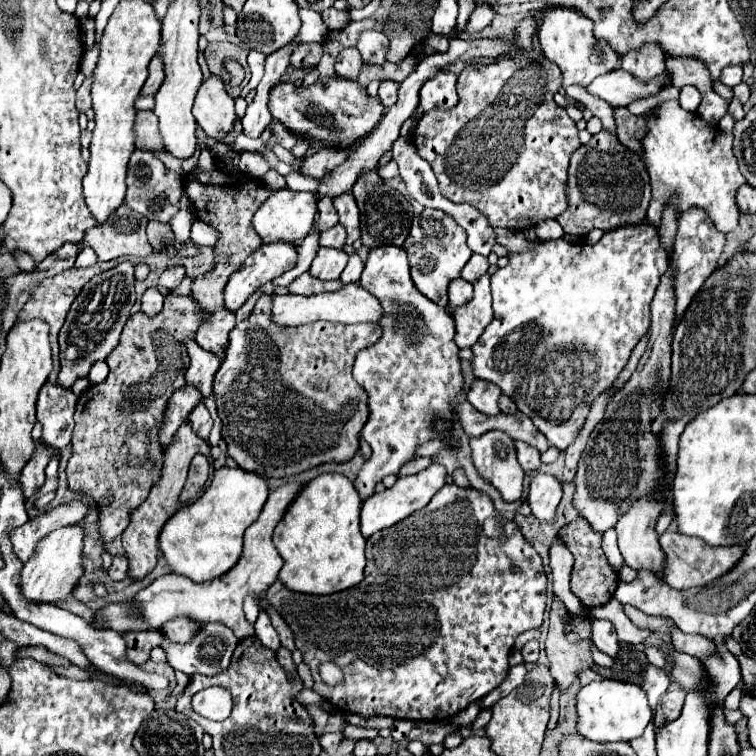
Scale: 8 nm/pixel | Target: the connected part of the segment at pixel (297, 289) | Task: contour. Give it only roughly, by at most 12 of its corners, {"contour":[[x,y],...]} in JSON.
{"contour":[[309,271],[291,281],[289,291],[313,295],[341,289],[341,281],[319,281]]}

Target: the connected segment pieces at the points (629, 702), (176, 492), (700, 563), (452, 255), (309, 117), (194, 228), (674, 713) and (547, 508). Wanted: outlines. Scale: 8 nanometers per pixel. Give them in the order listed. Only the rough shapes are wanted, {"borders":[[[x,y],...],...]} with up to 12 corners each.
{"borders":[[[603,679],[577,693],[579,733],[633,741],[653,721],[639,685]],[[185,421],[161,479],[123,531],[129,577],[157,563],[159,531],[183,505],[189,463],[211,445]],[[665,531],[665,583],[707,587],[743,559],[745,547],[709,547]],[[439,209],[413,217],[403,249],[415,287],[447,305],[473,255]],[[321,77],[309,97],[277,83],[269,111],[295,135],[353,145],[385,113],[357,81]],[[203,221],[191,225],[191,241],[209,245],[217,241],[215,229]],[[683,689],[667,691],[661,699],[661,711],[667,721],[681,715]],[[537,473],[527,497],[531,515],[551,523],[563,497],[553,475]]]}

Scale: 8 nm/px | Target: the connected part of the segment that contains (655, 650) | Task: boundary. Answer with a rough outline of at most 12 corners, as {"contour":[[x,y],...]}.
{"contour":[[647,647],[649,663],[667,665],[667,655],[659,647]]}

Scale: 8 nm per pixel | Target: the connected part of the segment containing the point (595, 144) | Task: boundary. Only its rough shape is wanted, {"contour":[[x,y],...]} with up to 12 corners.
{"contour":[[601,131],[573,153],[569,207],[581,237],[645,219],[643,159]]}

